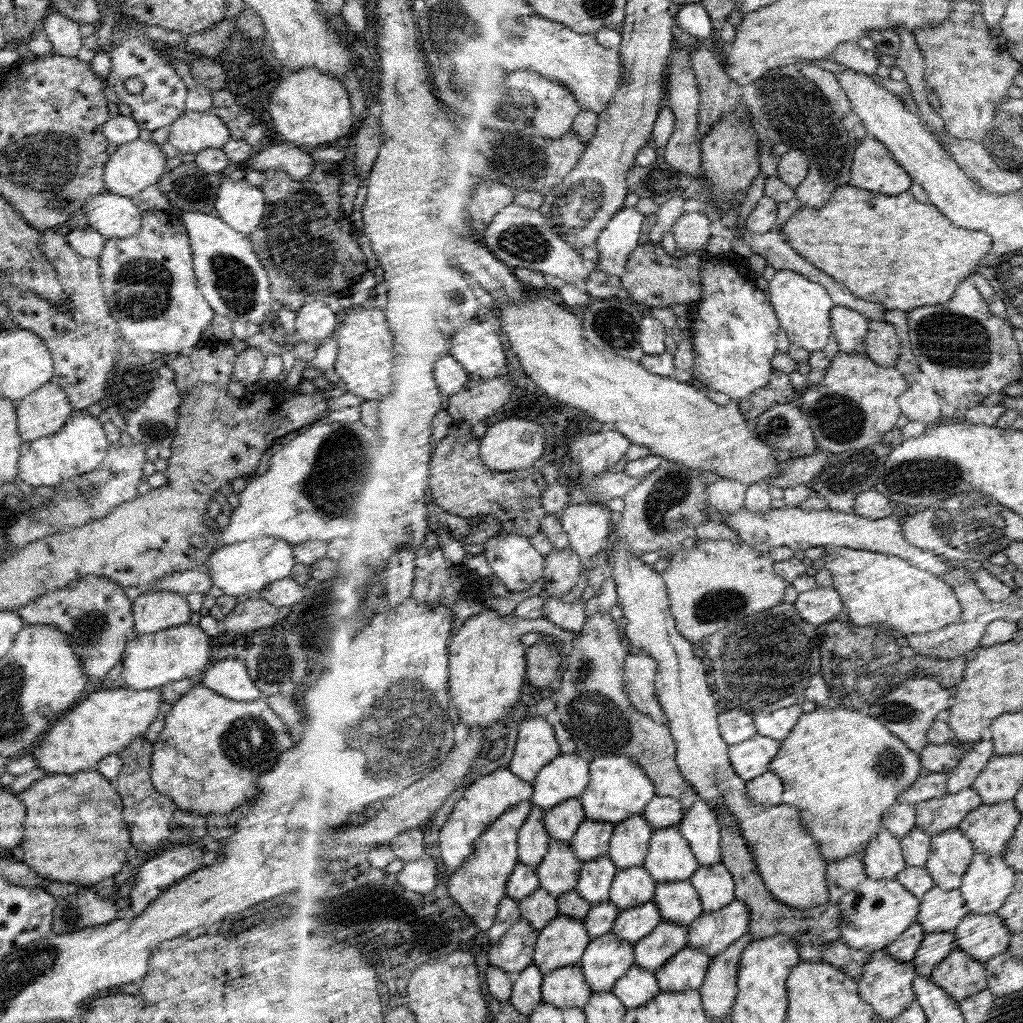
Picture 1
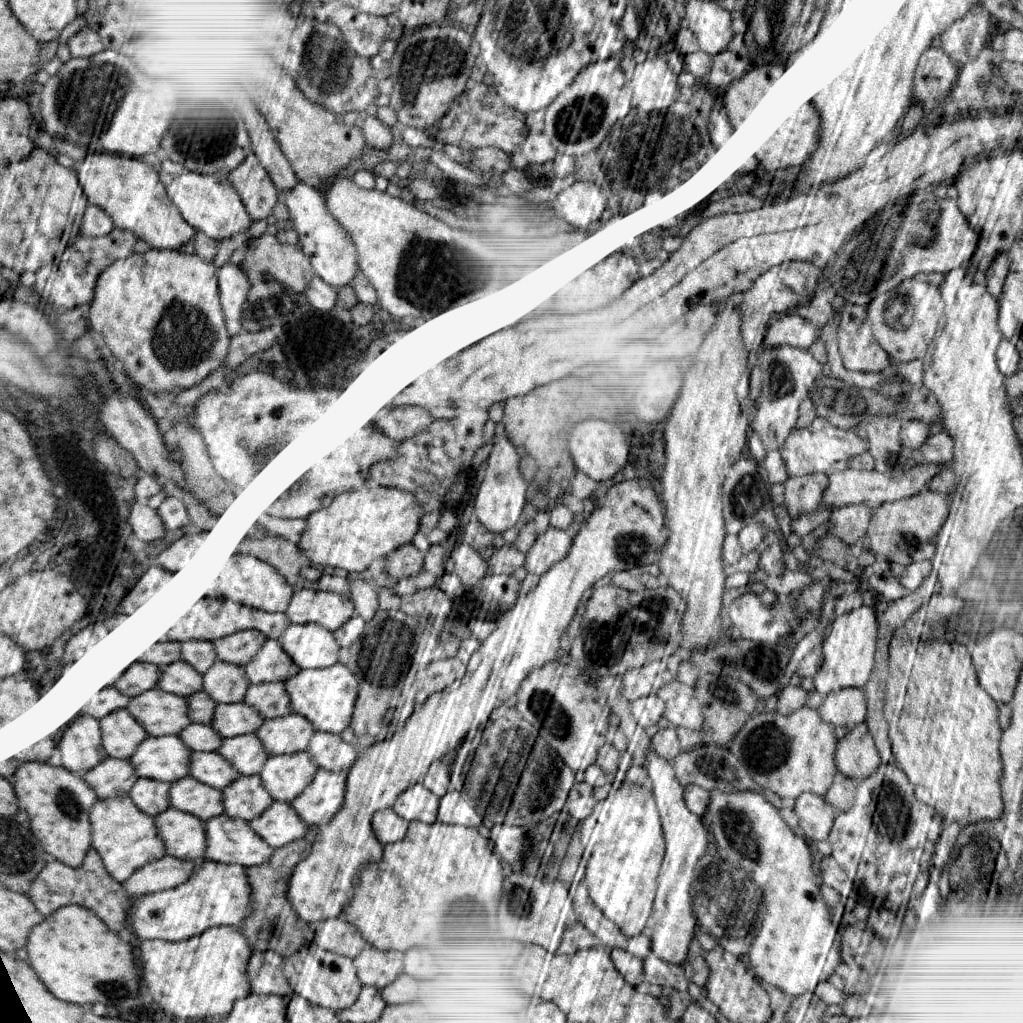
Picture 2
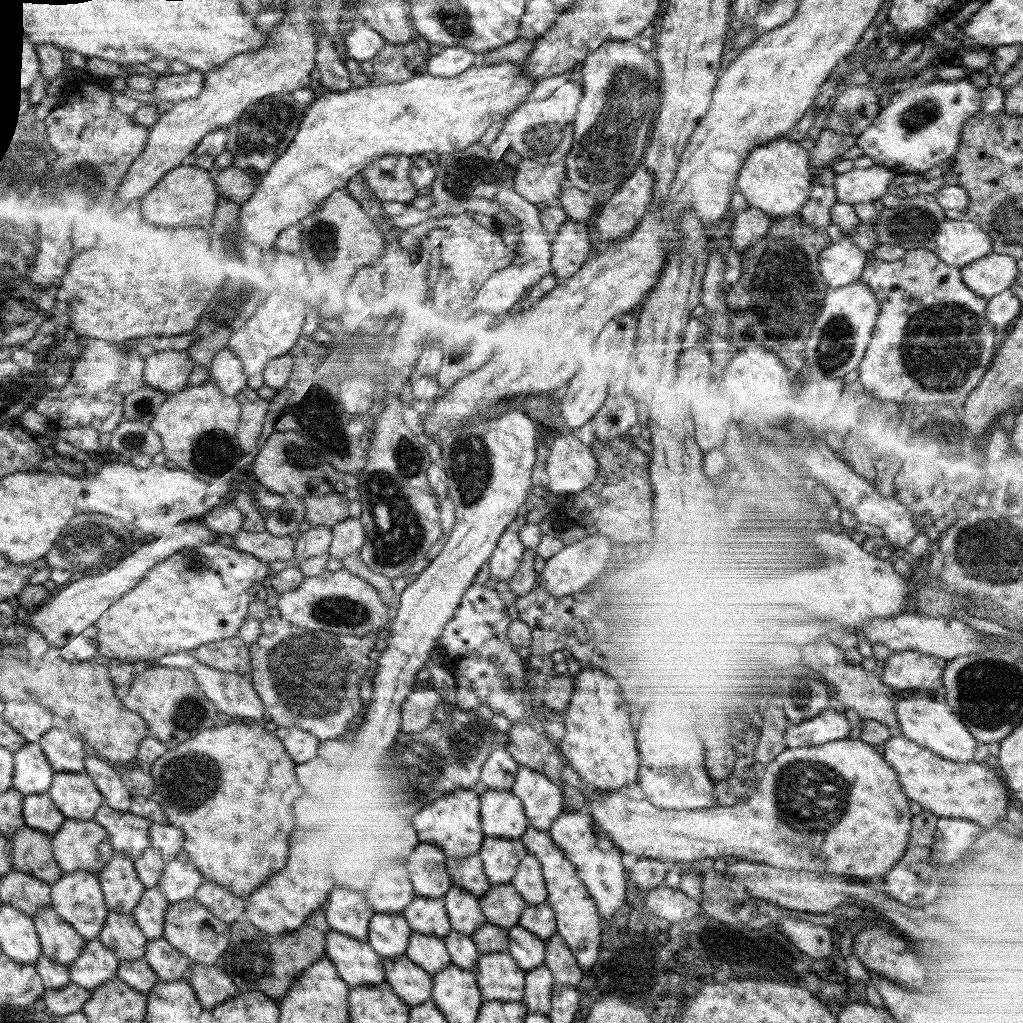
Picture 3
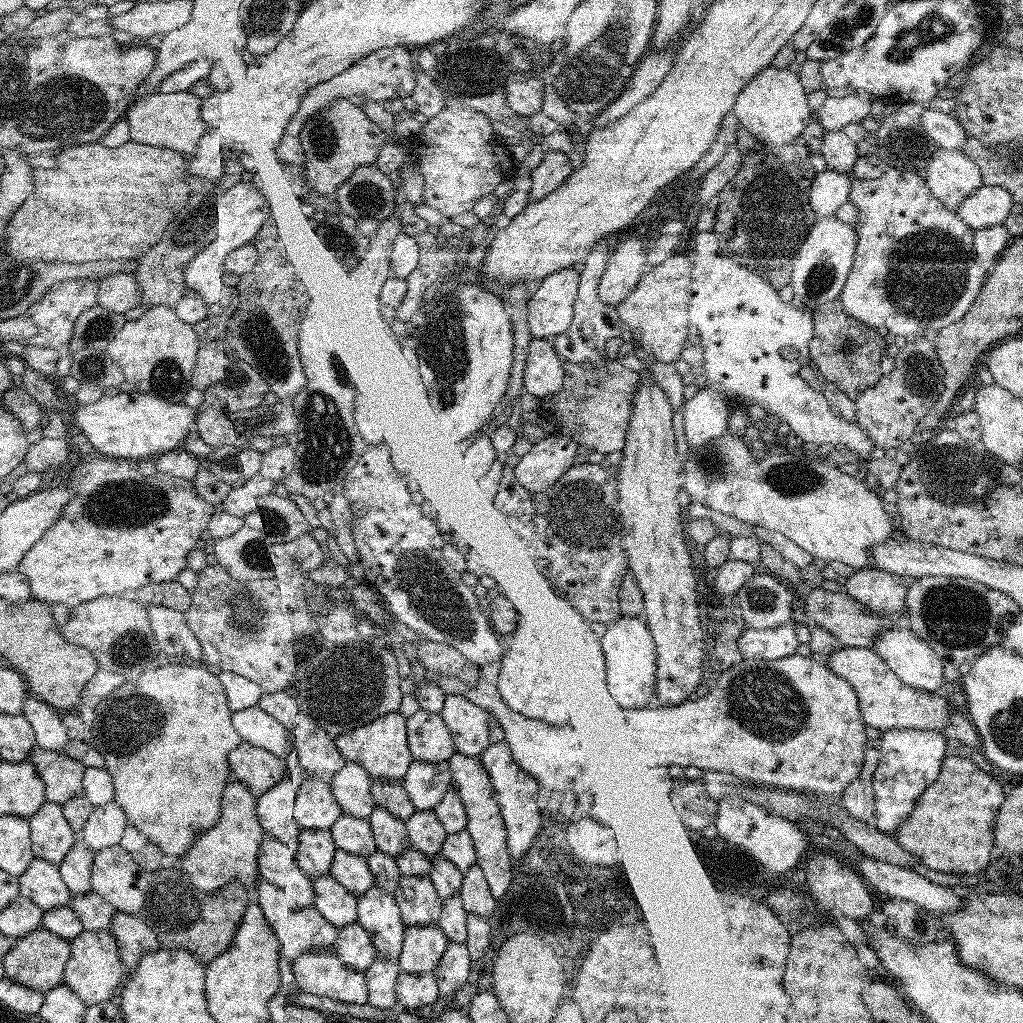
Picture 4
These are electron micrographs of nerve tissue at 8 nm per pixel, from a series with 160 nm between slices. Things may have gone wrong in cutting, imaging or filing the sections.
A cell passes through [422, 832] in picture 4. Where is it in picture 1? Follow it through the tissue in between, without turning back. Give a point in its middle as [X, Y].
[558, 869]

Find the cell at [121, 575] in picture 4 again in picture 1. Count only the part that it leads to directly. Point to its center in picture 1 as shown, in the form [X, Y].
[874, 588]

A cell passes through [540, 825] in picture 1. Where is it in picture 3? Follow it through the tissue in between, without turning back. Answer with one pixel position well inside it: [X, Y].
[528, 879]

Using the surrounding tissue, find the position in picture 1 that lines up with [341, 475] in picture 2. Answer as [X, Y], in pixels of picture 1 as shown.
[421, 685]

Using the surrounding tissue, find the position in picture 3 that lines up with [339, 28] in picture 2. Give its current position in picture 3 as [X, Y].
[1020, 523]

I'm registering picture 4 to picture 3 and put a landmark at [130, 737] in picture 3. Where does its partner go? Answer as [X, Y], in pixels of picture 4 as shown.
[66, 671]

